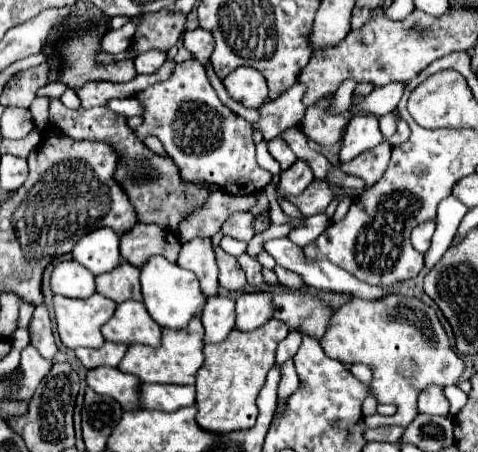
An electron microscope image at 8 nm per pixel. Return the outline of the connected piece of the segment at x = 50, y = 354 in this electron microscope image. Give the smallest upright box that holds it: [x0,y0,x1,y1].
[30,304,56,358]

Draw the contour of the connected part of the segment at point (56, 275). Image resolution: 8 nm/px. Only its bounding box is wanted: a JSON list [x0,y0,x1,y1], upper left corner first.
[50,260,96,298]

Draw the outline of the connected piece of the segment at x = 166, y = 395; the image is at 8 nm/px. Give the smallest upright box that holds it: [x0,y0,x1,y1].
[140,384,194,412]

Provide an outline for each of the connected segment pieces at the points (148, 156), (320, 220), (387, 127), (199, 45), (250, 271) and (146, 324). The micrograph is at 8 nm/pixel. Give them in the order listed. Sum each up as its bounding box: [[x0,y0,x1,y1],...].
[[50,98,208,230],[289,213,331,248],[378,114,396,142],[184,28,214,66],[238,254,264,286],[102,300,162,348]]

